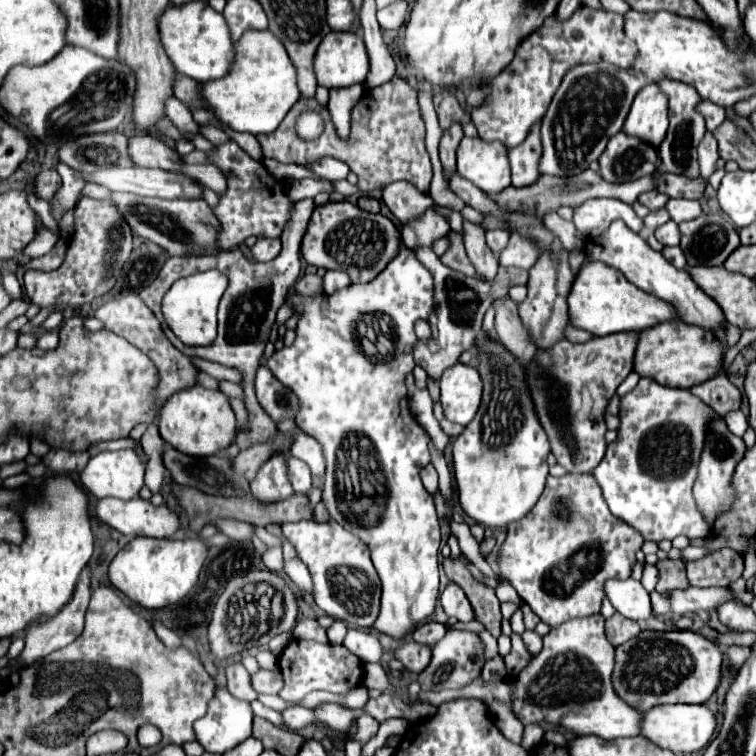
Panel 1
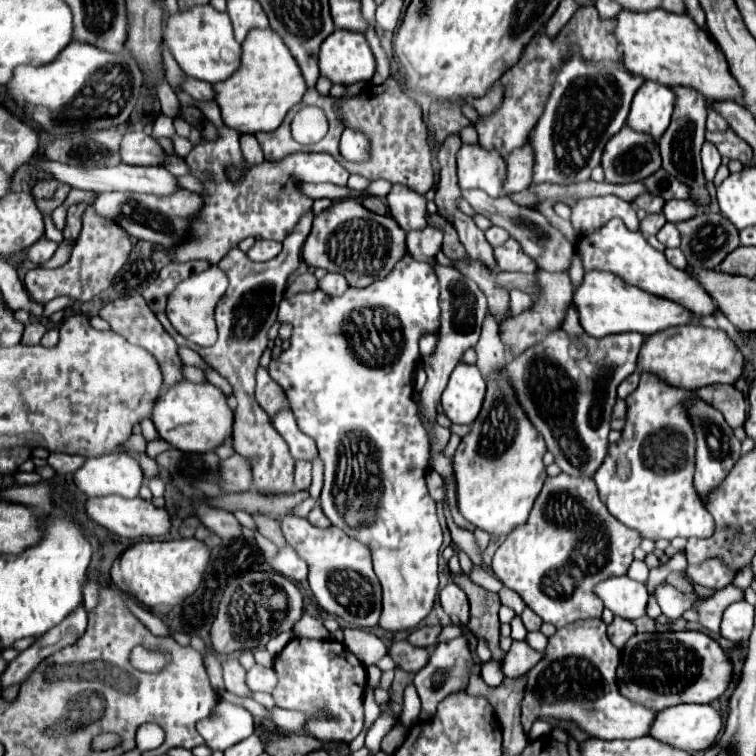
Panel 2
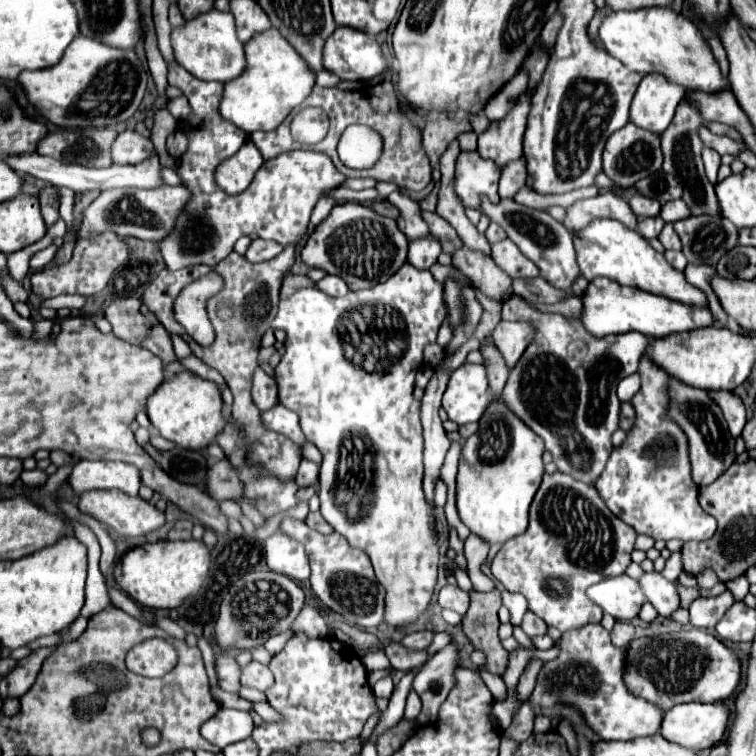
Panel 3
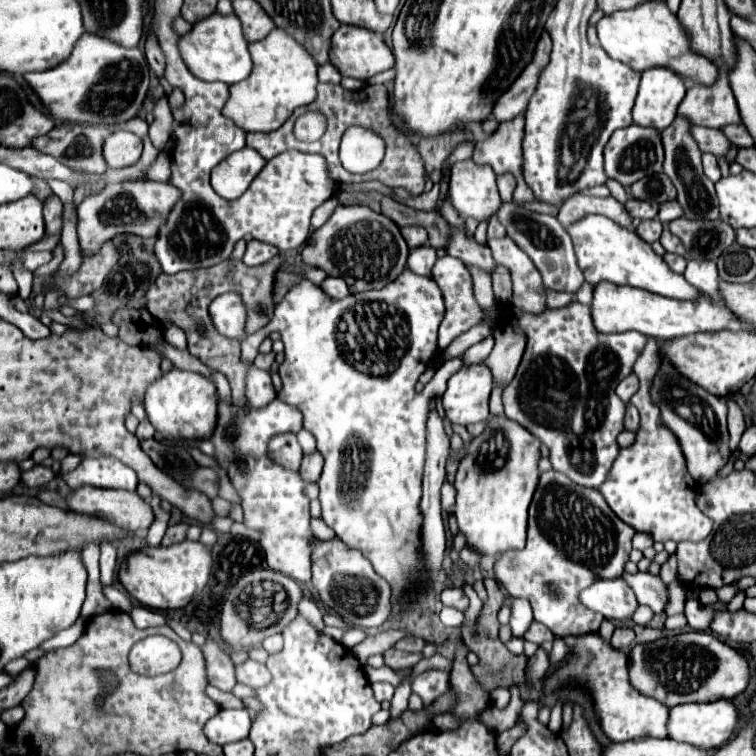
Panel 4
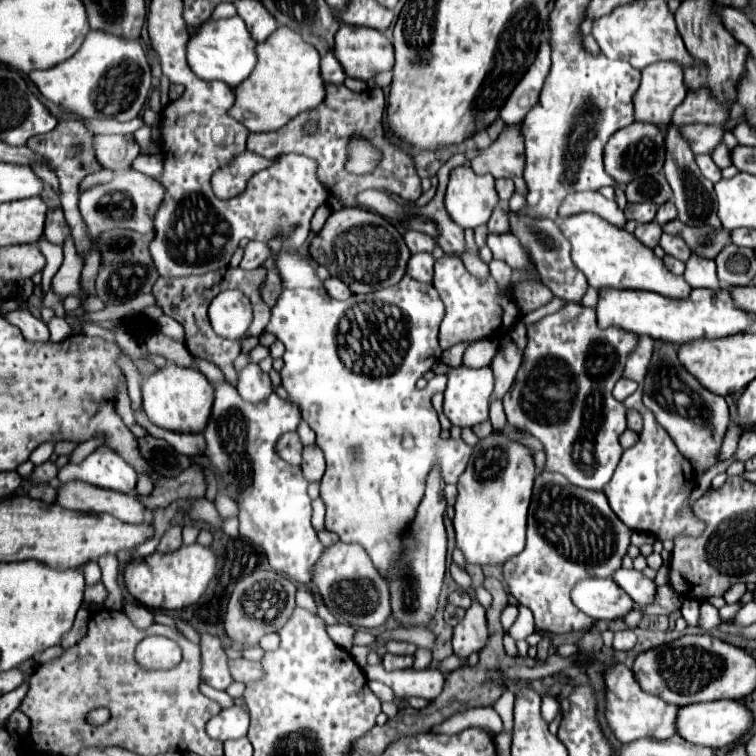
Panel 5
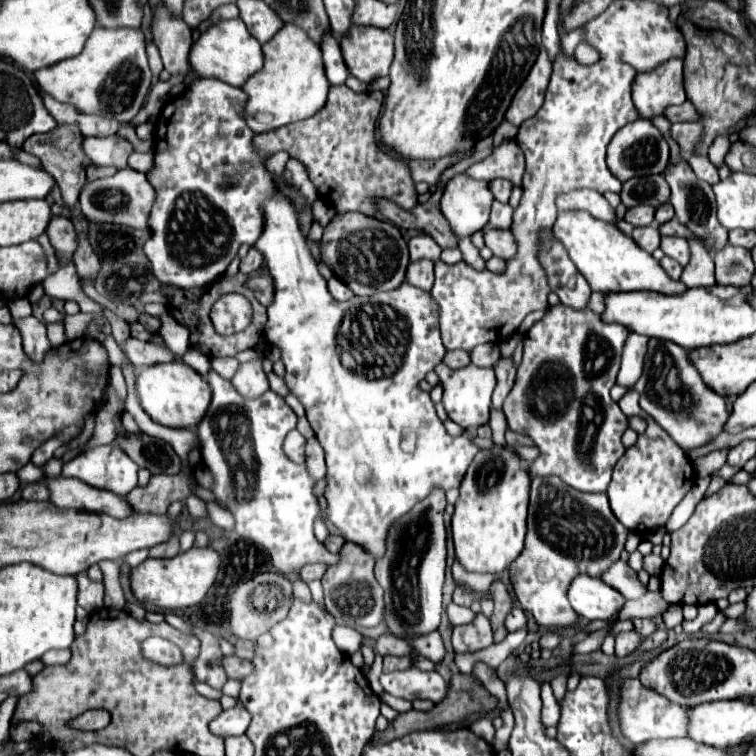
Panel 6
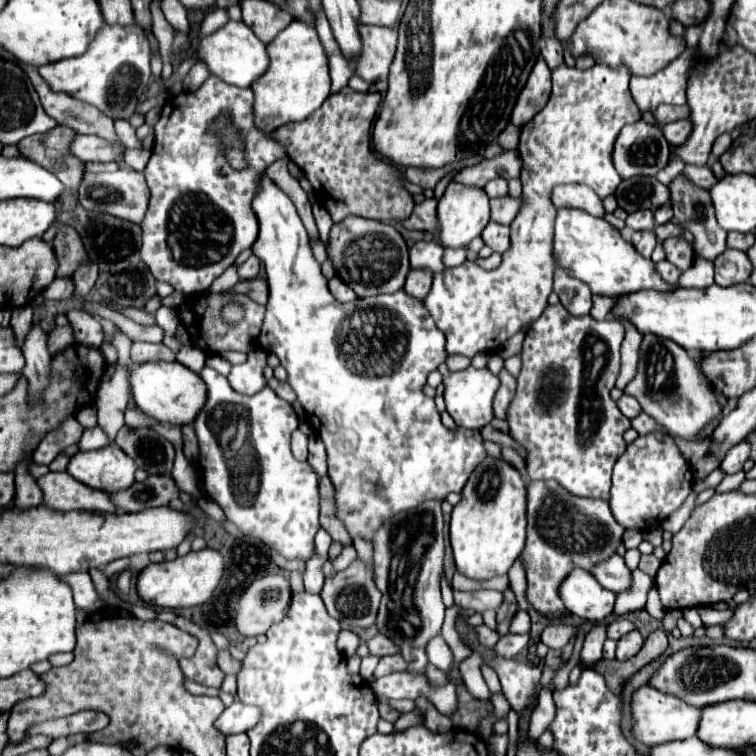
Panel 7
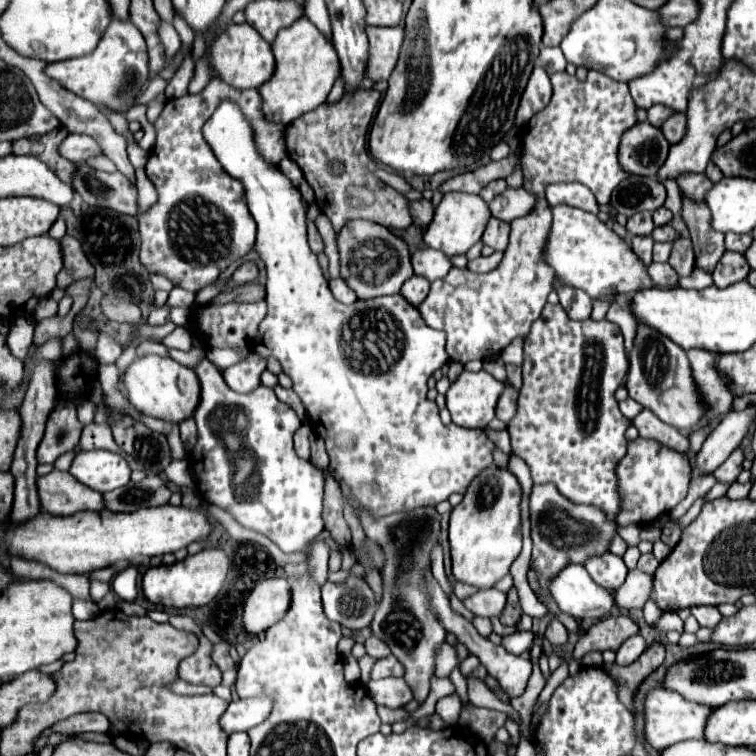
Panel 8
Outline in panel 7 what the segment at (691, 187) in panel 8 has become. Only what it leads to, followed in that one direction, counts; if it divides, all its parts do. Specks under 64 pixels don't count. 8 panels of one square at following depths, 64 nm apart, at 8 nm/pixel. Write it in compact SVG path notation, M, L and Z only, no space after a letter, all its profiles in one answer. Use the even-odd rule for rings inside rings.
M684 166L682 176L688 178L688 182L692 182L704 190L710 190L716 184L716 178L712 176L708 166Z

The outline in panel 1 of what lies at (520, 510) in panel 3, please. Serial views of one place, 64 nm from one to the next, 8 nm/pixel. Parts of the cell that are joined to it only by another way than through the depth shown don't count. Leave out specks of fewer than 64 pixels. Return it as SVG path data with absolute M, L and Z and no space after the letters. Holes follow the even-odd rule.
M486 342L484 354L476 364L484 382L484 394L474 420L454 442L454 474L458 480L460 506L468 514L468 518L484 524L486 528L504 530L508 524L524 518L542 494L548 478L546 456L550 452L550 444L532 410L532 400L524 384L524 370L518 360L510 352L506 352L500 342Z

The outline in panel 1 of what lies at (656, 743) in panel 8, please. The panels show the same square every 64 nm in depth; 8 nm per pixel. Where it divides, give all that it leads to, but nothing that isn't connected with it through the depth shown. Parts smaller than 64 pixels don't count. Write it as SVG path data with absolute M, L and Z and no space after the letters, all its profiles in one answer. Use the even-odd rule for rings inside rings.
M602 614L576 618L552 628L544 636L542 652L512 680L514 714L524 726L532 722L552 722L576 734L594 734L604 740L638 736L644 714L618 698L612 686L614 654L616 650L604 634Z

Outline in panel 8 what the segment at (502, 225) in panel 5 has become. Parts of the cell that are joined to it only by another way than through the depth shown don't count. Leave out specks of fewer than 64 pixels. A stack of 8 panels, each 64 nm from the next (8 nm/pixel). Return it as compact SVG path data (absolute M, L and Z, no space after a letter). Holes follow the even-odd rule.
M508 186L504 190L504 194L496 196L490 202L490 212L498 220L512 222L516 218L522 218L522 216L530 214L536 208L536 202L538 202L538 196L524 190L524 186L520 186L520 188Z

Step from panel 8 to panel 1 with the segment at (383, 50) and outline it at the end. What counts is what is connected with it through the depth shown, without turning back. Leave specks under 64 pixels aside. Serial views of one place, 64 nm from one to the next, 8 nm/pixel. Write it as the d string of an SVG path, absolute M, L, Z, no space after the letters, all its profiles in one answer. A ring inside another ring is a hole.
M330 32L316 52L316 78L326 88L362 84L368 76L368 52L360 32Z

